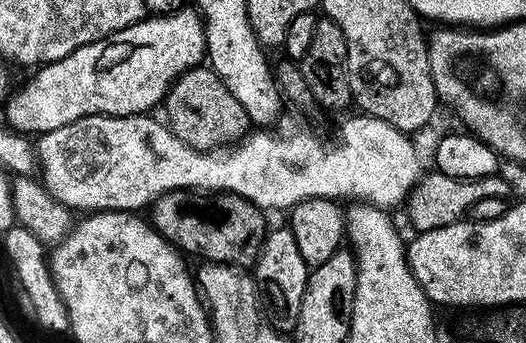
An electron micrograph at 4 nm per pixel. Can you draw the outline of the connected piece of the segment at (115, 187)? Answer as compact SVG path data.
M356 113L353 119L348 119L340 127L340 140L336 146L327 147L318 136L306 128L300 127L297 131L276 131L277 129L256 129L247 137L240 140L239 143L229 146L227 149L217 149L214 151L196 151L190 145L186 145L186 141L182 141L172 132L167 122L151 119L151 114L143 115L87 115L78 121L74 121L70 125L62 125L62 129L54 129L53 131L43 132L35 140L36 158L39 166L44 169L42 174L42 182L44 188L54 196L62 205L66 205L70 209L75 209L80 213L91 213L93 211L130 211L139 212L139 207L147 208L159 195L164 195L168 191L188 191L195 189L200 193L227 193L230 195L240 195L246 201L250 201L254 205L258 205L261 209L269 209L268 207L285 207L291 209L297 203L306 201L307 199L335 199L337 201L359 201L362 203L370 203L374 207L383 207L385 209L393 209L405 202L408 196L412 194L417 183L422 178L422 170L420 171L420 155L416 152L416 147L411 143L409 136L405 132L399 131L394 125L390 125L381 119L375 119L373 115Z

